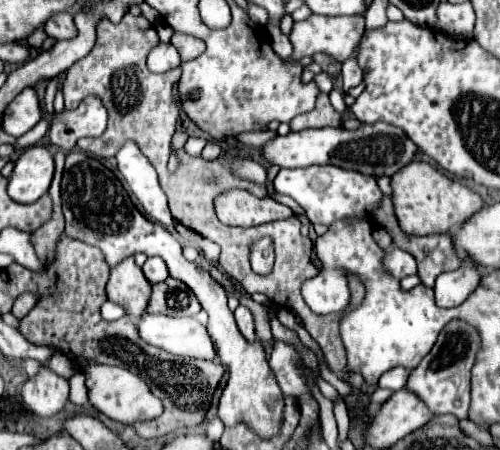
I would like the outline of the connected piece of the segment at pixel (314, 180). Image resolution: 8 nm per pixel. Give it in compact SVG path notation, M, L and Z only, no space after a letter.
M310 165L304 169L280 169L276 179L276 191L282 195L290 195L304 211L312 223L332 225L344 217L366 217L374 223L374 209L378 207L382 195L376 185L376 177L362 175L358 171L346 171L334 165Z

